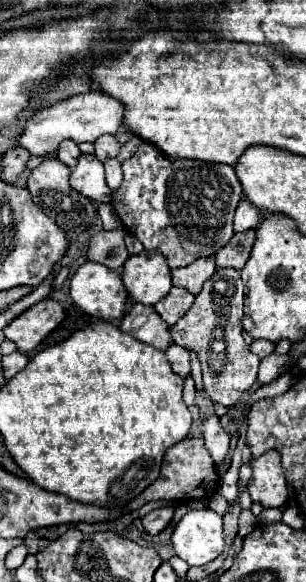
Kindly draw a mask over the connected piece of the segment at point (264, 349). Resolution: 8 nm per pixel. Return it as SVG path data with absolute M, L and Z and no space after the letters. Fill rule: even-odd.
M254 340L254 342L250 344L250 348L252 348L252 352L254 352L258 358L266 358L268 354L274 352L276 344L270 342L270 340Z

